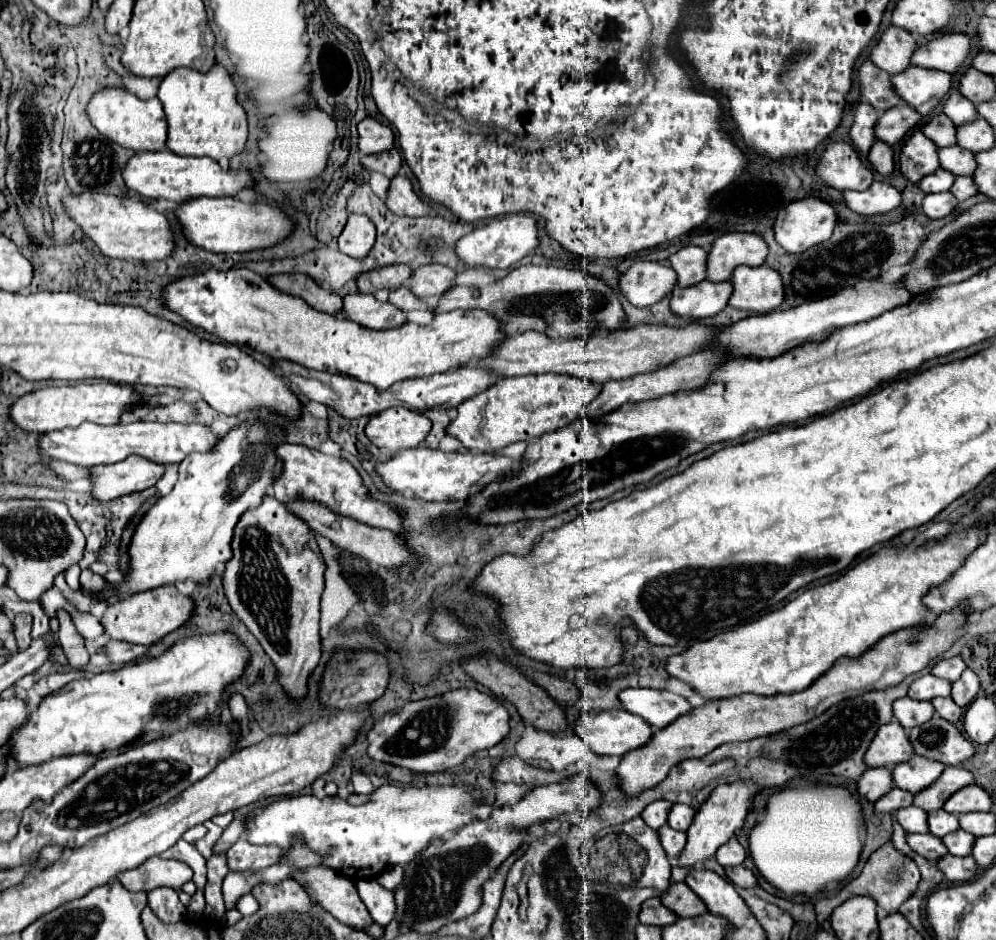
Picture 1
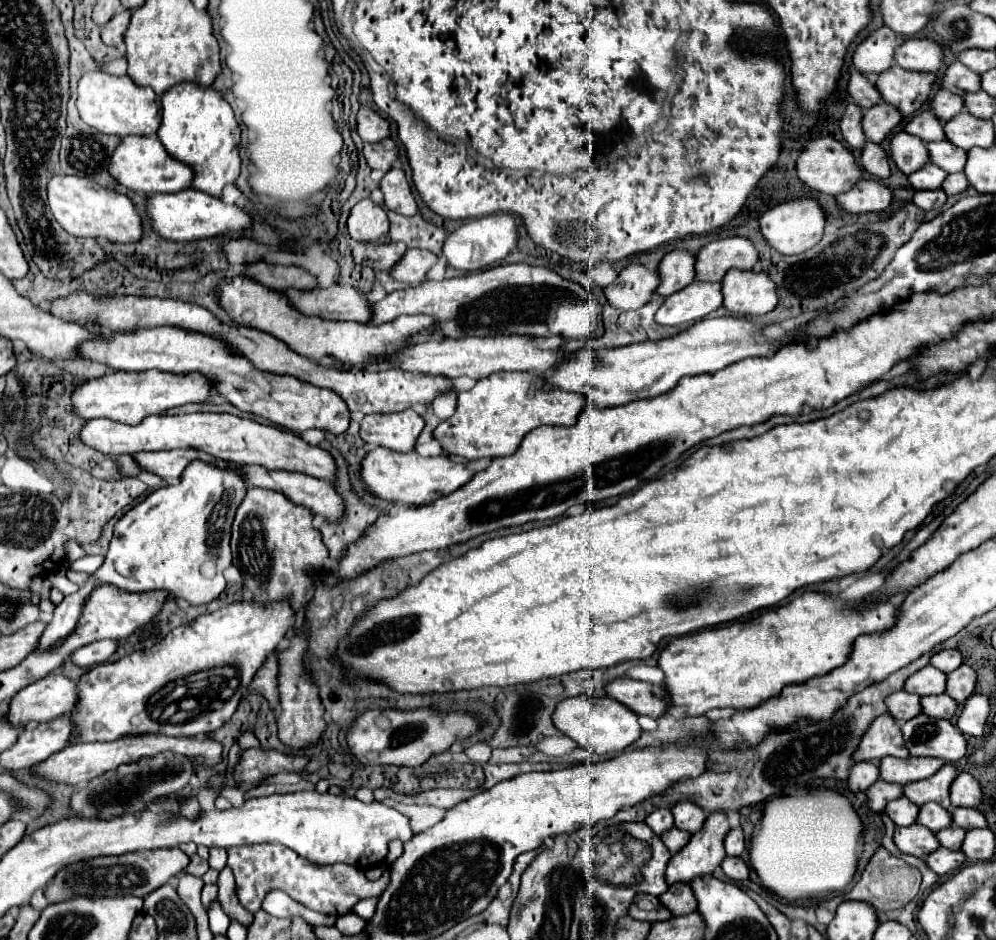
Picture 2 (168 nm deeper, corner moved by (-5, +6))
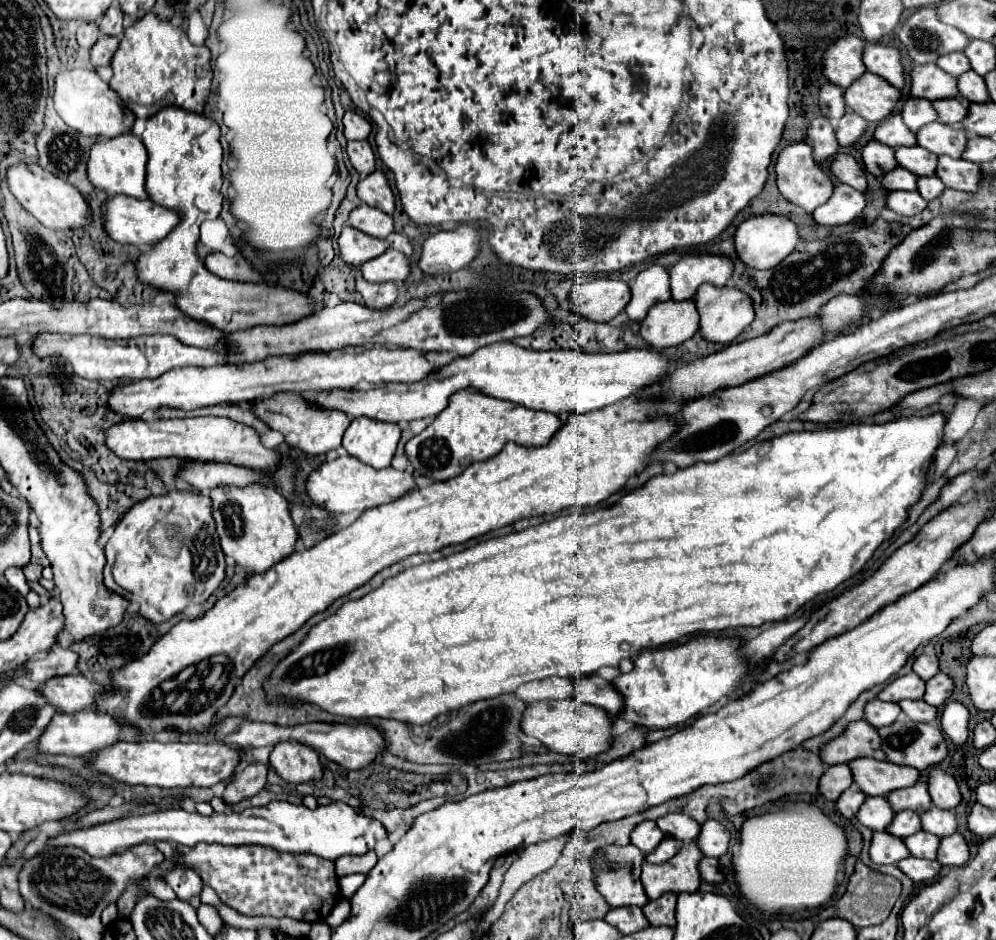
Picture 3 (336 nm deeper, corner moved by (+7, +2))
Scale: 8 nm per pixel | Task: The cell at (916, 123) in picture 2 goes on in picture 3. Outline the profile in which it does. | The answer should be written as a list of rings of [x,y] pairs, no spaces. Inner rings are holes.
[[[890,115],[876,125],[874,141],[880,141],[882,145],[888,145],[888,143],[916,143],[916,137],[914,137],[912,131],[908,131],[908,127],[904,125],[900,115]]]

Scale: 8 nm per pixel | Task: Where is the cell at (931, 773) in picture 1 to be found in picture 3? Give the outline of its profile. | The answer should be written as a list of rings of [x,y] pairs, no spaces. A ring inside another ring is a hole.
[[[870,757],[850,761],[848,767],[852,771],[854,783],[864,795],[888,795],[890,791],[914,785],[920,777],[920,771],[914,767],[902,767]]]

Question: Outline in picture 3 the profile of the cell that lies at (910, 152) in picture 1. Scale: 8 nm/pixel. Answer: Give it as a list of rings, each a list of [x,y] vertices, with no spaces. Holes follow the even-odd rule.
[[[868,141],[866,147],[862,149],[862,163],[868,173],[882,177],[884,173],[888,173],[896,167],[894,149],[888,145],[882,145],[878,141]]]

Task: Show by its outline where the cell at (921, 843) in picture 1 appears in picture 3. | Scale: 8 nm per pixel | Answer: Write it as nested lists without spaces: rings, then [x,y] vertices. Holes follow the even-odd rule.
[[[886,831],[874,833],[868,853],[870,853],[872,863],[876,863],[876,865],[894,865],[900,859],[906,859],[910,855],[908,849],[904,847],[904,841]]]

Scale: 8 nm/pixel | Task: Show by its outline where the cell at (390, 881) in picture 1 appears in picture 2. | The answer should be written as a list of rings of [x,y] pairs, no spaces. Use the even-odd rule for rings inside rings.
[[[244,845],[244,847],[232,847],[228,849],[228,863],[226,863],[234,877],[238,887],[238,901],[248,909],[250,913],[256,913],[260,909],[260,903],[264,895],[270,889],[282,889],[288,893],[294,901],[306,905],[308,909],[326,913],[326,915],[346,915],[354,909],[354,905],[368,897],[380,897],[390,881],[390,869],[384,869],[384,873],[378,881],[368,881],[360,869],[352,869],[352,865],[316,865],[308,859],[300,857],[298,853],[292,853],[292,849],[284,845]]]

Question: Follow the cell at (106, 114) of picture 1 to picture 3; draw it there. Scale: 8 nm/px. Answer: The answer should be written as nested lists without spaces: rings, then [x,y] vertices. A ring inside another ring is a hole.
[[[64,69],[54,79],[54,109],[64,119],[64,123],[84,135],[94,137],[118,137],[128,133],[134,123],[134,115],[124,109],[120,97],[110,89],[106,81],[98,77],[94,69]]]

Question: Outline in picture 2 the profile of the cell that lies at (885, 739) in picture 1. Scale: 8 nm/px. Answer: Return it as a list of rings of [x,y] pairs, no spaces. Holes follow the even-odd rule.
[[[890,713],[874,719],[870,729],[862,737],[858,751],[854,753],[854,761],[880,761],[886,755],[910,757],[900,733],[900,725]]]

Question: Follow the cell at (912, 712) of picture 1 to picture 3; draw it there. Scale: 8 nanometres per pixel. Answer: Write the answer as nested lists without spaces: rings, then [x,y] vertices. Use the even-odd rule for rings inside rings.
[[[872,699],[864,707],[864,719],[868,719],[870,725],[876,729],[892,725],[898,719],[898,715],[900,715],[900,707],[896,703],[884,703],[880,699]]]

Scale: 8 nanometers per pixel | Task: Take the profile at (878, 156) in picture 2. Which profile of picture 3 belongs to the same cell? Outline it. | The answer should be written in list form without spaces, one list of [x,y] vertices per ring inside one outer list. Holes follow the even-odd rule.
[[[838,153],[830,165],[830,171],[840,183],[846,183],[858,191],[866,191],[866,171],[848,153]]]

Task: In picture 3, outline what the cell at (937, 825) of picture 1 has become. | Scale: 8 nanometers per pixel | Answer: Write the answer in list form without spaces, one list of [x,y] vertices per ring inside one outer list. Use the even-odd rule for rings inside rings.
[[[900,811],[894,815],[892,823],[888,825],[888,833],[896,835],[896,837],[908,837],[912,833],[918,833],[922,827],[920,827],[920,815],[916,811]]]

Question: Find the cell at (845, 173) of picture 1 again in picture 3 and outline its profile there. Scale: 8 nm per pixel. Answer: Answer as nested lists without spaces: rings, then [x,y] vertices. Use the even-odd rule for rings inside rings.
[[[792,143],[786,149],[782,149],[778,155],[778,161],[776,161],[776,175],[778,175],[776,185],[778,185],[778,191],[782,193],[782,197],[786,201],[802,207],[808,215],[816,207],[824,205],[830,199],[832,189],[834,189],[830,177],[812,159],[812,147],[808,143]]]

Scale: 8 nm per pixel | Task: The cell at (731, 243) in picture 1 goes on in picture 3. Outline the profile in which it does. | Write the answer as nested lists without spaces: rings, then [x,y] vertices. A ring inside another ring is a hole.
[[[686,255],[668,271],[672,299],[692,299],[702,283],[724,285],[732,275],[732,269],[732,261],[722,255]]]

